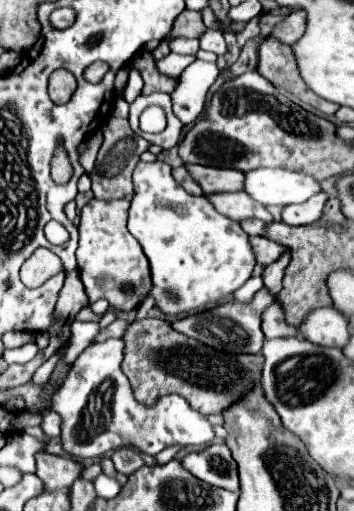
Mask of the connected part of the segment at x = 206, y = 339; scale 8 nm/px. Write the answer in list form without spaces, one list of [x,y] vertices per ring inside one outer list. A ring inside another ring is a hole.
[[[261,288],[259,292],[255,292],[253,300],[247,304],[241,302],[225,302],[219,304],[211,310],[203,310],[199,314],[181,318],[171,322],[171,328],[175,328],[177,332],[199,340],[201,344],[207,344],[215,350],[231,350],[237,354],[259,354],[261,352],[261,344],[265,340],[263,332],[261,332],[261,312],[271,304],[271,294],[267,292],[267,288]],[[231,338],[235,340],[235,344],[231,342]]]

